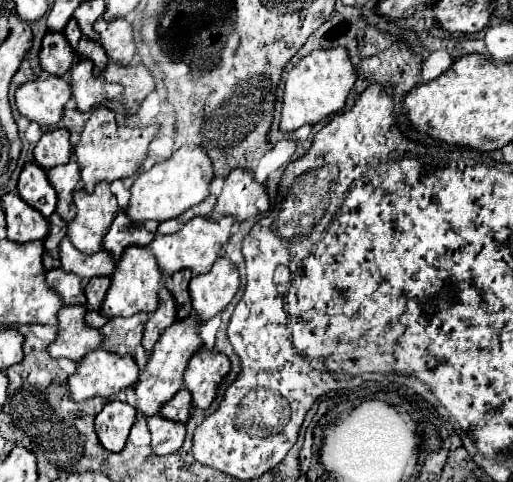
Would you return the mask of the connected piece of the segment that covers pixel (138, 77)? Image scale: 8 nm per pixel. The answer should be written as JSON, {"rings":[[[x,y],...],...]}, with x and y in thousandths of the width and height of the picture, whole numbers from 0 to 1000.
{"rings":[[[214,131],[199,160],[214,172],[242,176],[242,218],[250,234],[265,234],[273,226],[273,214],[285,205],[285,197],[296,193],[304,180],[304,164],[288,147],[288,139],[281,139],[277,131],[269,135]]]}

